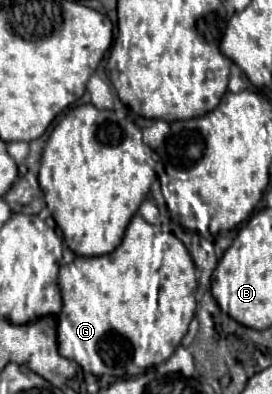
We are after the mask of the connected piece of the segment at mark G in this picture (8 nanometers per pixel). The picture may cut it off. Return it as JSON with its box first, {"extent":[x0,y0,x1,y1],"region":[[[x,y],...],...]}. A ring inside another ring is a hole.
{"extent":[58,214,196,378],"region":[[[140,214],[130,220],[124,240],[114,252],[92,258],[76,256],[74,262],[60,266],[58,284],[64,300],[64,308],[58,315],[58,351],[64,358],[78,362],[83,372],[94,376],[110,374],[126,378],[140,374],[142,369],[158,366],[174,352],[176,346],[180,346],[196,310],[196,266],[188,250],[174,234],[148,224]]]}

